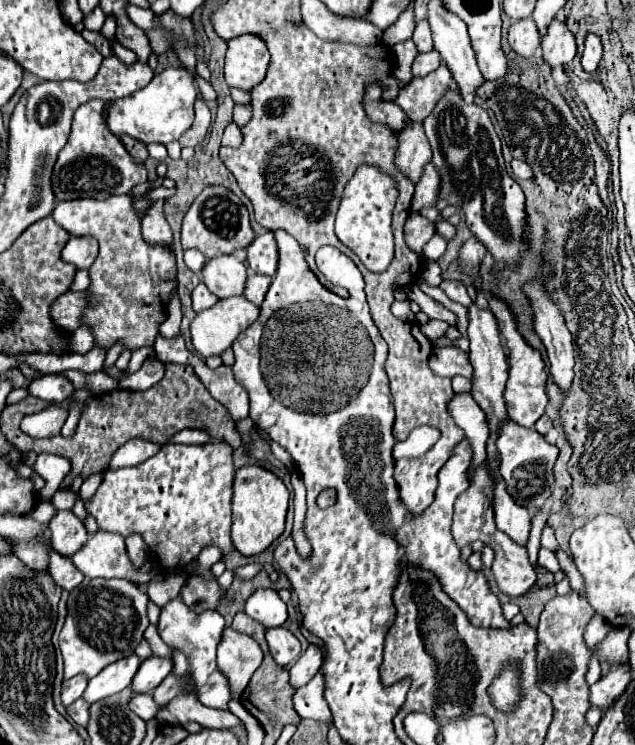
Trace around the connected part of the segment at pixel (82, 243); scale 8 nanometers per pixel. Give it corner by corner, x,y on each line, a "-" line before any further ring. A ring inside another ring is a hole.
71,236
61,252
61,260
67,264
73,264
77,270
87,270
95,262
97,252
99,248
95,240
91,240
89,236
83,236
83,238

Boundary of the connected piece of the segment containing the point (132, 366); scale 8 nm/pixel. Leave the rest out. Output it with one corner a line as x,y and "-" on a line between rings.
143,347
131,353
131,359
127,368
125,369
125,376
123,379
129,377
140,369
143,362
147,359
149,354
154,350
153,347

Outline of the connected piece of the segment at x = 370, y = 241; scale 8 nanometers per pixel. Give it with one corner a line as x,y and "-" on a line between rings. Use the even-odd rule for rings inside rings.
369,164
359,168
359,172
355,172
355,176
349,180
349,184
343,190
339,210
337,210
335,230
345,230
347,240
345,240
345,232
335,232
335,234
371,272
385,271
393,258
391,210
393,210
395,200
397,200
395,182
387,174
375,170

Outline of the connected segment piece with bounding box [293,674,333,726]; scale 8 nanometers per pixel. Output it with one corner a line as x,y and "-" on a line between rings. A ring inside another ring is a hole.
317,674
309,684
299,688
297,694
293,696
293,702
301,718
319,720
319,722
325,722
327,726
333,724
331,710
323,698
323,676
321,674

